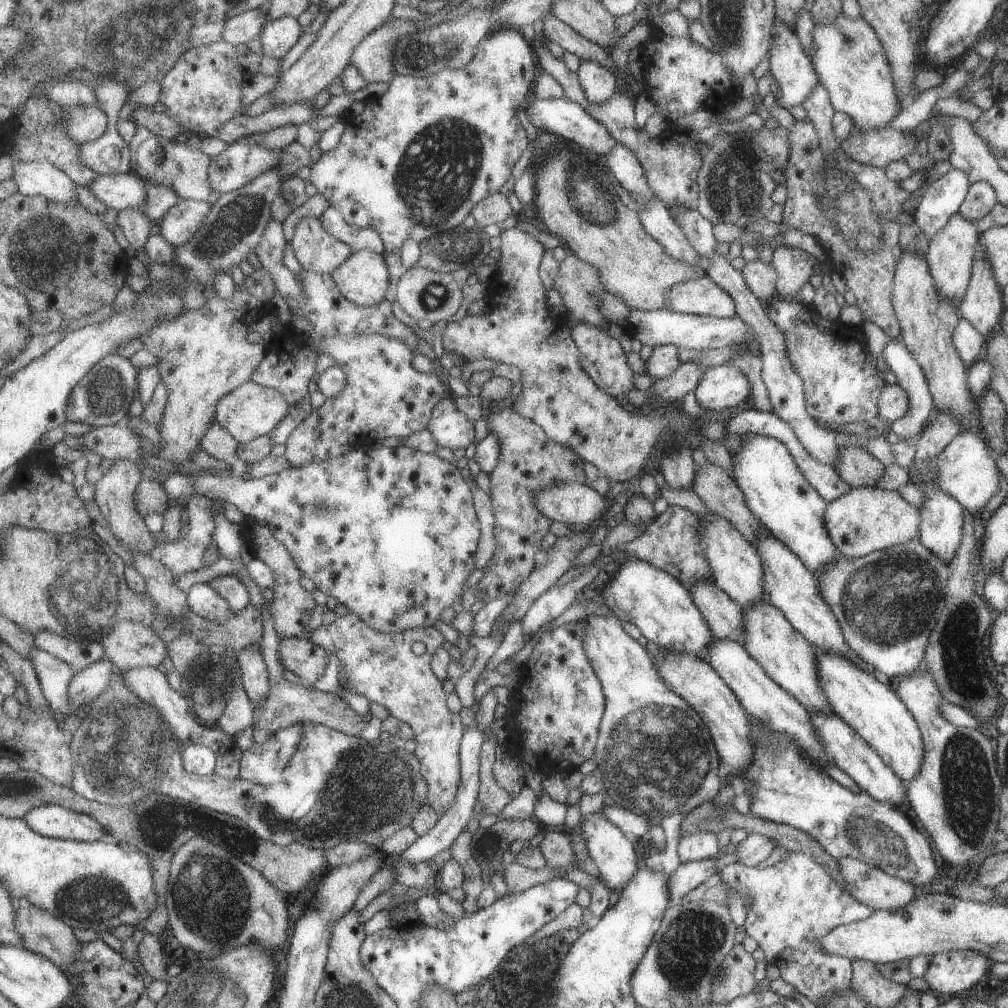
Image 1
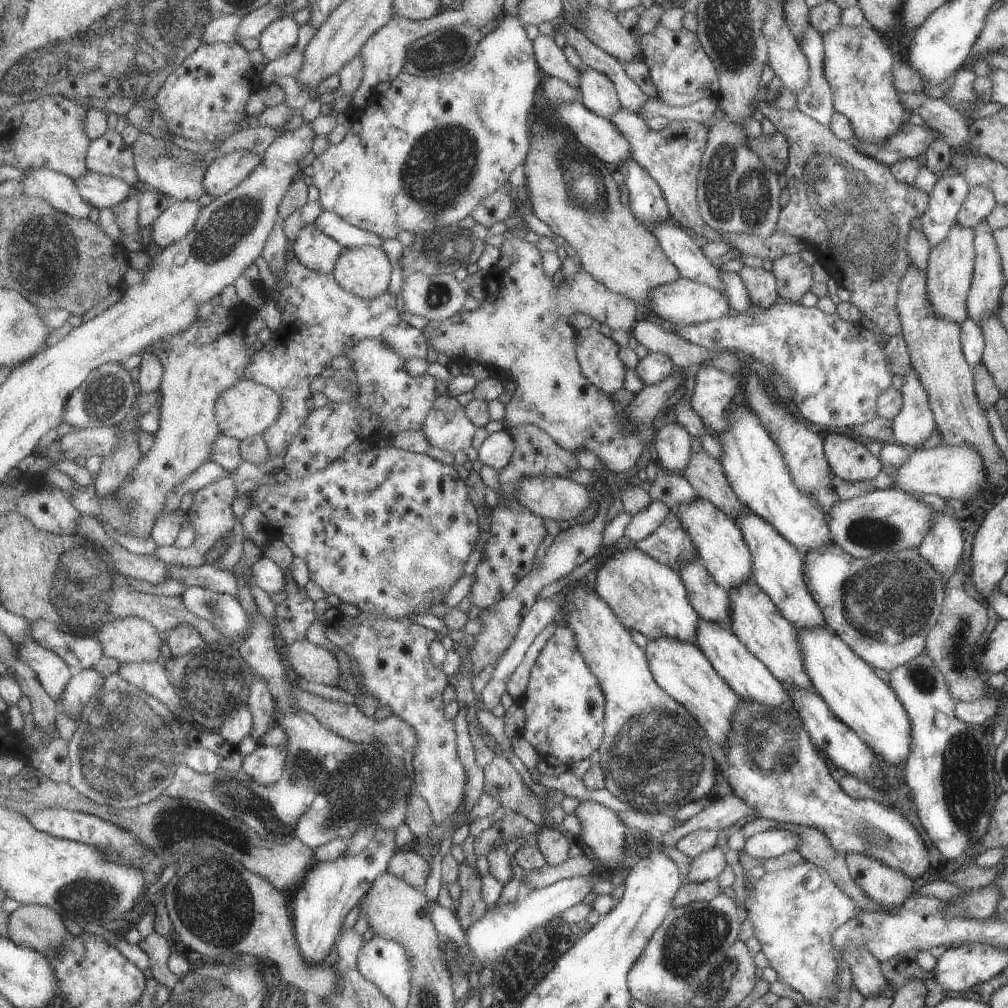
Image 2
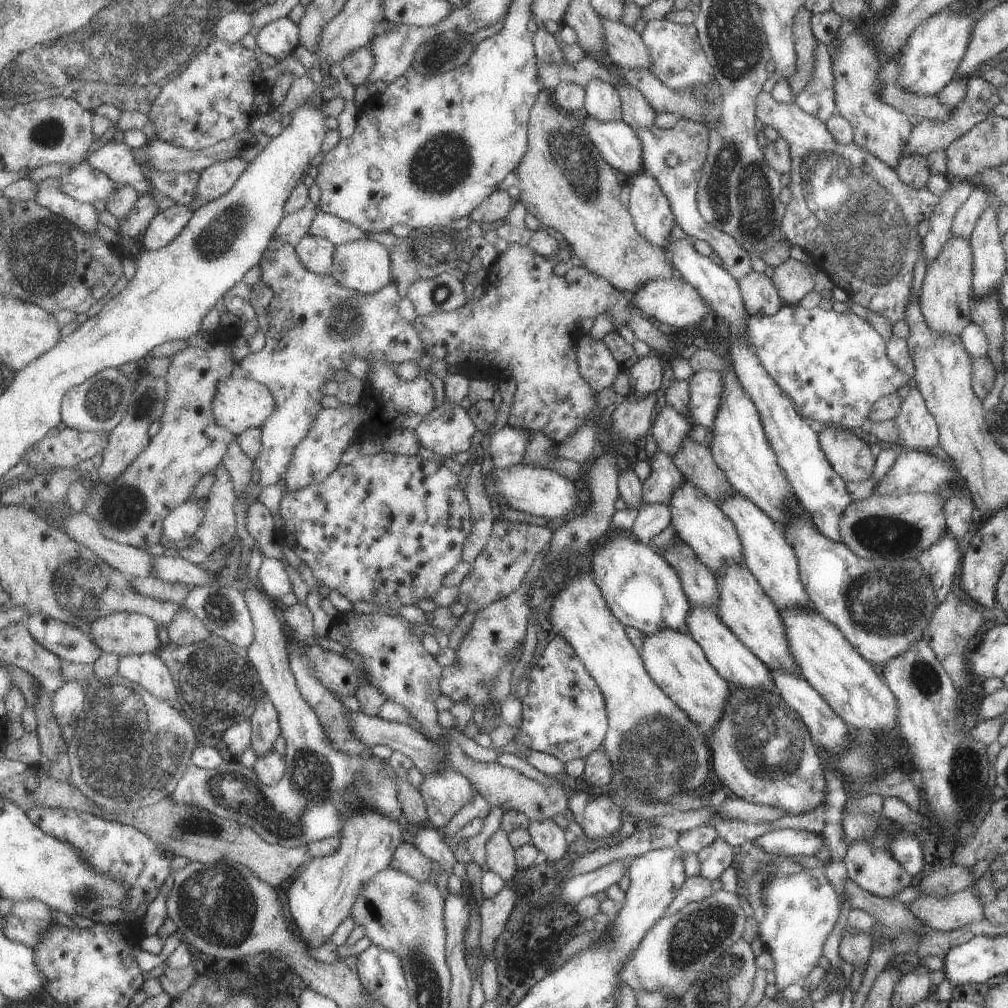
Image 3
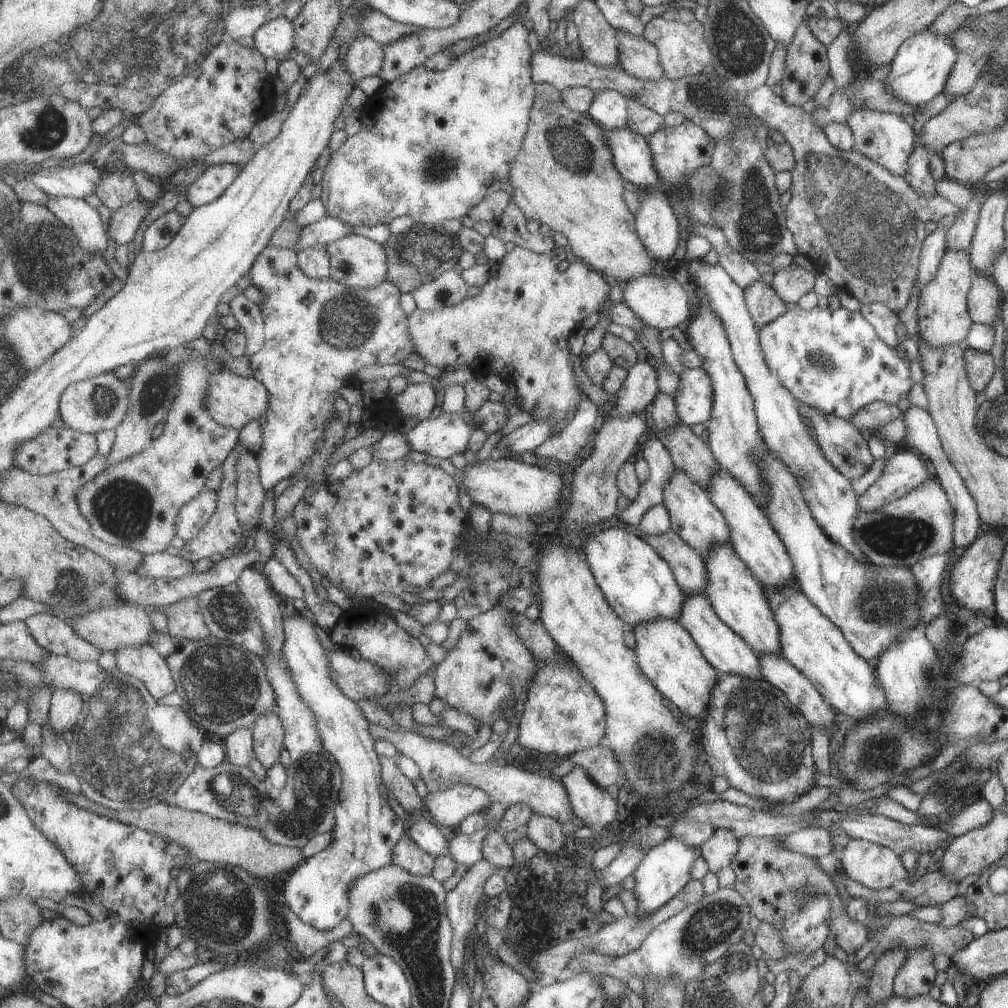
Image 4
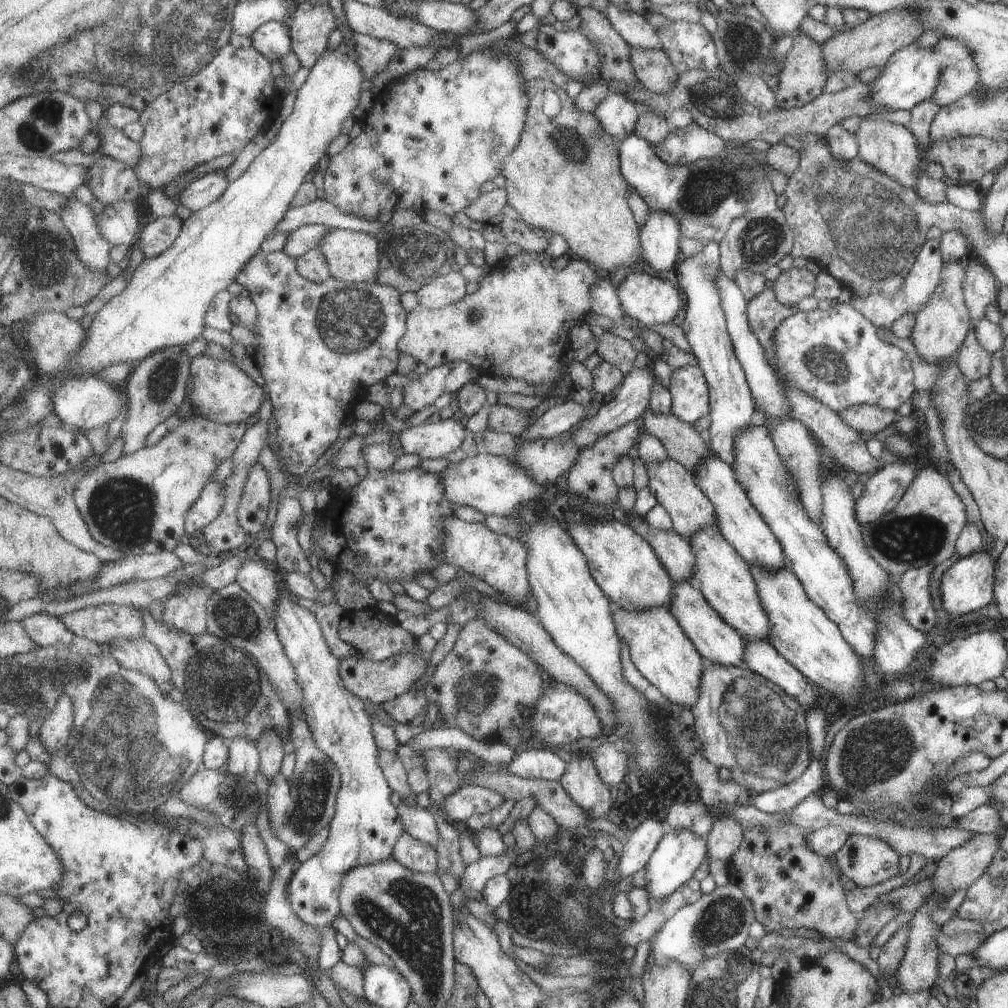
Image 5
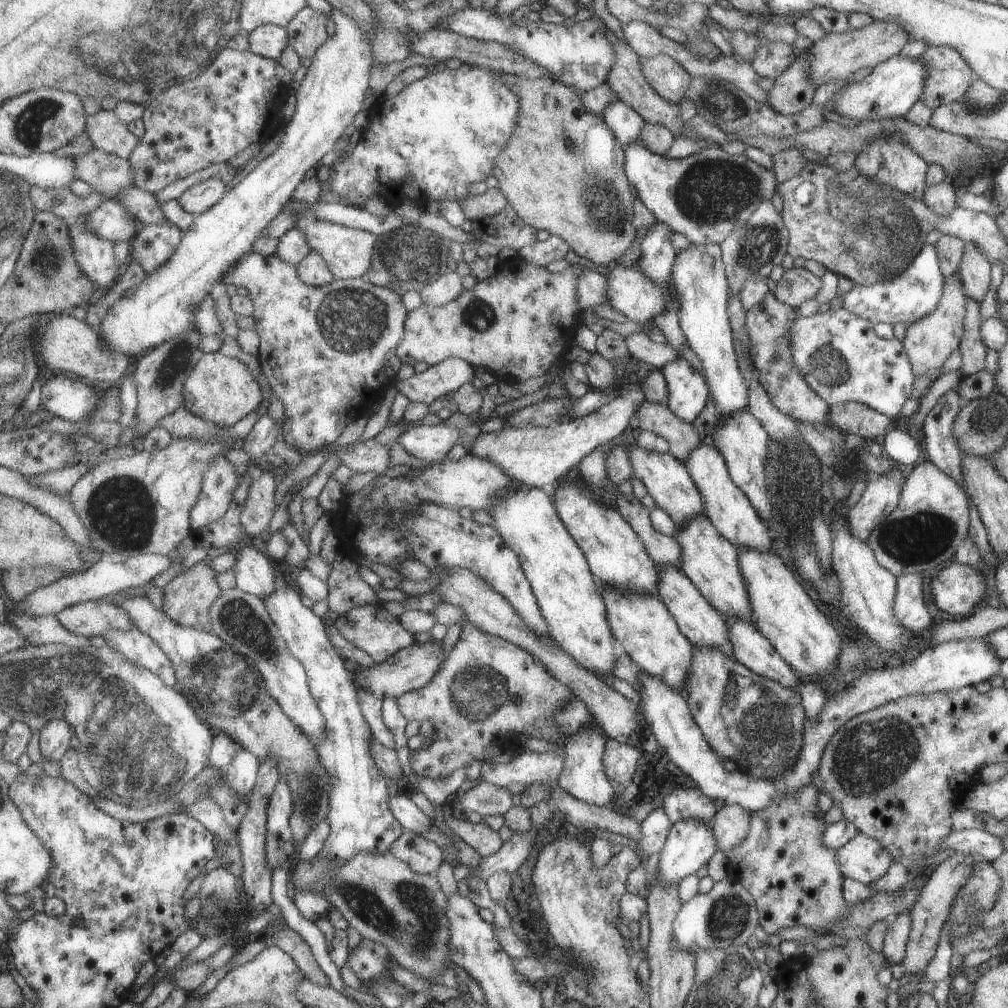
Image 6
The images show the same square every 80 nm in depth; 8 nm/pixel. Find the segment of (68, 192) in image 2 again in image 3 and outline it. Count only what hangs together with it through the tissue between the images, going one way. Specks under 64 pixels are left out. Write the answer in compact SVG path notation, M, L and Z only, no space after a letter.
M64 177L47 178L38 184L38 196L36 201L42 206L48 206L56 214L72 220L74 224L80 226L86 232L96 234L98 224L100 224L100 212L94 204L86 204L62 190Z

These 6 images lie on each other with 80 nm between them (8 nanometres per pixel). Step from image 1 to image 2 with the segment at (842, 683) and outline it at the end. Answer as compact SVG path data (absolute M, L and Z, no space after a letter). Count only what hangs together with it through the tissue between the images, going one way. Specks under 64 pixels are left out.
M814 626L814 628L800 628L797 630L798 638L802 644L802 658L805 659L805 668L808 672L810 680L816 688L817 694L828 704L828 707L839 720L842 720L851 730L854 730L862 741L869 745L877 756L882 760L890 762L892 766L900 766L904 764L904 772L906 764L910 762L910 752L912 752L912 722L910 716L906 712L906 708L902 706L902 702L898 696L894 694L894 690L876 676L875 668L864 662L850 646L842 642L841 638L826 626Z

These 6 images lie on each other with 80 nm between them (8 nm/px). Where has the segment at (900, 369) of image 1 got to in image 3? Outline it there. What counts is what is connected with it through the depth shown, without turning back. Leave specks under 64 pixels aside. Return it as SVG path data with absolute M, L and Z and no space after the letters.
M910 388L908 395L902 400L901 413L897 415L898 441L900 449L920 451L939 450L939 429L930 414L918 388Z

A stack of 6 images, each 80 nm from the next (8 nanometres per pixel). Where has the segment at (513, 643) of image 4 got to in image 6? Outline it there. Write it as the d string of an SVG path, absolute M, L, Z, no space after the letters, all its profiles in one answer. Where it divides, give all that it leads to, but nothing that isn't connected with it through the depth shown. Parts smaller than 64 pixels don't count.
M465 621L459 643L449 654L448 660L442 664L442 669L436 674L434 681L398 699L399 709L407 721L416 720L422 723L432 720L435 729L440 732L440 738L434 746L424 749L424 754L412 756L416 760L413 764L414 773L434 780L448 779L462 766L472 766L476 760L485 762L486 748L498 746L516 752L523 750L522 743L514 743L515 737L519 738L519 741L523 736L544 739L562 746L568 742L568 736L560 734L558 726L554 724L554 712L572 696L573 692L562 682L558 682L534 655L528 654L506 639L488 634L474 622Z

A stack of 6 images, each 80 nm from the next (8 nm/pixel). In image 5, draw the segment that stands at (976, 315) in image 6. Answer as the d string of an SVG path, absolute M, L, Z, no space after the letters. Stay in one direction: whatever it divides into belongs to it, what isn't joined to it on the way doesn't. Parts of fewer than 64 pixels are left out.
M972 326L961 349L956 353L957 366L960 367L967 381L989 375L991 372L992 354L978 343Z

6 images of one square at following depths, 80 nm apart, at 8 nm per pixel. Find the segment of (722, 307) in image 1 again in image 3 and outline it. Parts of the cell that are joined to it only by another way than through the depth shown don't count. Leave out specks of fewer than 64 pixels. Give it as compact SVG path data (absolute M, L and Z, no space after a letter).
M679 275L666 280L646 282L646 286L642 286L642 290L638 290L636 294L632 295L632 299L636 310L639 310L643 316L652 322L668 324L668 326L676 328L690 328L691 325L700 323L704 320L705 314L713 308L697 287L689 284Z

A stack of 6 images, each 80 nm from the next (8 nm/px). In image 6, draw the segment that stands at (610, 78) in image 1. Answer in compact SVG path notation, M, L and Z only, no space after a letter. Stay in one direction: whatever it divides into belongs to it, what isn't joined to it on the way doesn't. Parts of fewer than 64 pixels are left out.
M616 100L612 104L608 104L600 115L614 132L618 142L622 142L623 146L632 144L640 139L642 133L642 124L645 120L640 114L634 110L632 106L628 106L622 100Z

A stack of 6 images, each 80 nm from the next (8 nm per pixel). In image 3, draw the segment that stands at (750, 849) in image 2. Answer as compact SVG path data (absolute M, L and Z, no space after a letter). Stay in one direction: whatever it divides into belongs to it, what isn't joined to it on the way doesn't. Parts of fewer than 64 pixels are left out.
M775 830L766 832L754 842L768 854L776 856L813 856L820 850L824 840L815 832L806 830Z

